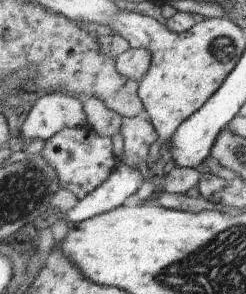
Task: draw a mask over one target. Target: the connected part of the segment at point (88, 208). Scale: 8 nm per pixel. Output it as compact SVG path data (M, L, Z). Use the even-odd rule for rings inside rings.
M119 163L115 173L102 187L80 200L78 205L64 216L75 225L130 203L134 200L137 189L150 175L148 169L131 170L127 165Z

